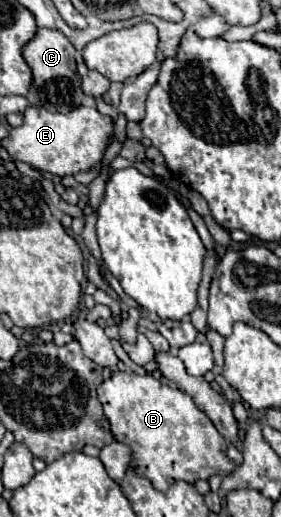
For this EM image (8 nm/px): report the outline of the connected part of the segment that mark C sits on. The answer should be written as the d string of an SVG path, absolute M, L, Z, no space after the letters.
M39 28L35 36L29 40L29 44L23 46L23 58L33 72L33 86L27 94L29 104L53 112L69 112L83 104L81 76L77 74L75 64L75 48L59 30Z

